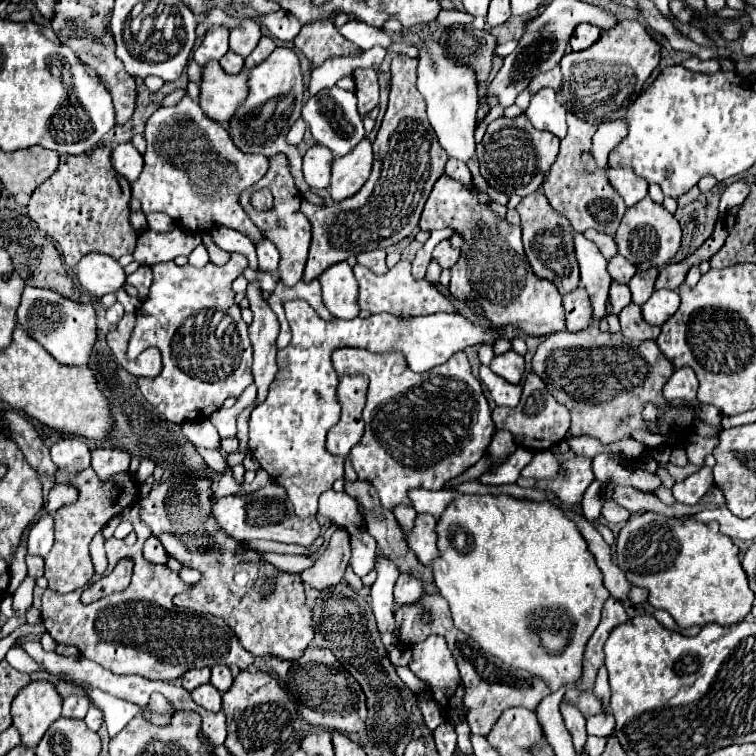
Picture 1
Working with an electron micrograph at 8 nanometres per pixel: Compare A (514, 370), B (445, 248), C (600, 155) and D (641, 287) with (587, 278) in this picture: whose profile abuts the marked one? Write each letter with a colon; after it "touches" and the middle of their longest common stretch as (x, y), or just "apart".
A: apart
B: apart
C: apart
D: apart

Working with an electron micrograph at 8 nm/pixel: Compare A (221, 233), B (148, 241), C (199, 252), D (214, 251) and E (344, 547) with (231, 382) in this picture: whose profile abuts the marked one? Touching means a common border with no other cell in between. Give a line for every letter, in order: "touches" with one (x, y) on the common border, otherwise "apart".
A: touches (242, 254)
B: touches (162, 261)
C: touches (197, 266)
D: touches (223, 264)
E: apart

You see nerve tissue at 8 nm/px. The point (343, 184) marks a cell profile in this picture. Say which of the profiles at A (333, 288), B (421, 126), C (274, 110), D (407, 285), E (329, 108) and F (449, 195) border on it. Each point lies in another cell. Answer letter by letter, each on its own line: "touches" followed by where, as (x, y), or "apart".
A: apart
B: touches (366, 179)
C: apart
D: apart
E: touches (351, 150)
F: apart

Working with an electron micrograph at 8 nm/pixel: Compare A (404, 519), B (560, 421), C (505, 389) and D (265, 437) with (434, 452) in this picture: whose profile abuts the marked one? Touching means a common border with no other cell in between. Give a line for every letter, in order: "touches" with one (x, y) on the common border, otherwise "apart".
A: touches (401, 504)
B: touches (492, 419)
C: touches (481, 383)
D: touches (379, 352)

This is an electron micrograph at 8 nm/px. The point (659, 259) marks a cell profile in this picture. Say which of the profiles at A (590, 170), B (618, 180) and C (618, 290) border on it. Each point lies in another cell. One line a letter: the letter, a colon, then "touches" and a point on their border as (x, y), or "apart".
A: touches (620, 222)
B: touches (638, 201)
C: apart

